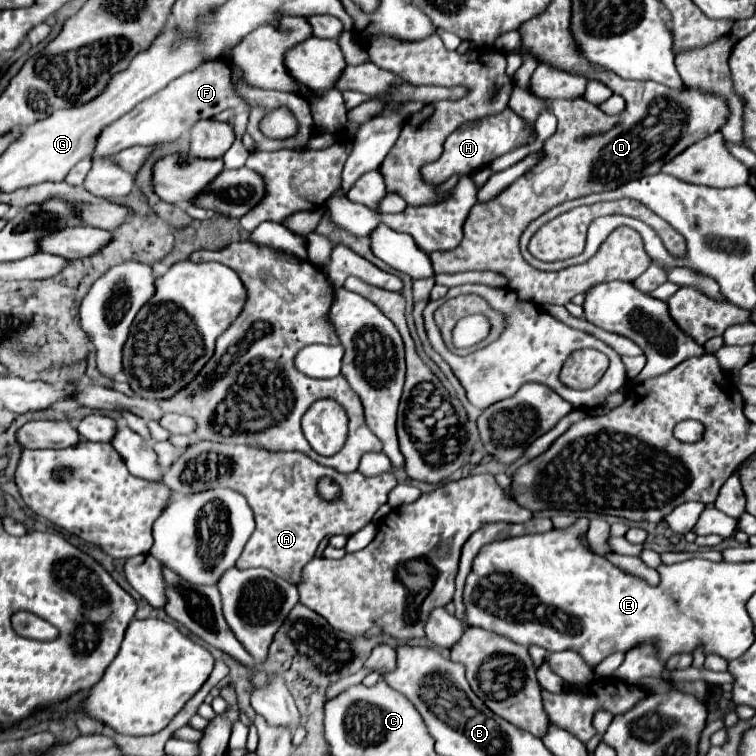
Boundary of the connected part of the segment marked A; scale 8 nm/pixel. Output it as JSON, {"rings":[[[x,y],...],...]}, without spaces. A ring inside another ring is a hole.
{"rings":[[[198,441],[186,449],[186,453],[164,473],[164,483],[170,487],[176,495],[190,495],[214,487],[232,487],[240,491],[246,499],[250,509],[254,511],[256,519],[256,531],[248,539],[240,559],[236,561],[236,567],[248,569],[248,567],[266,567],[278,577],[298,585],[302,567],[314,557],[314,551],[318,549],[318,543],[326,535],[354,535],[358,529],[362,529],[366,523],[372,521],[374,513],[388,501],[388,493],[396,487],[396,477],[392,471],[384,475],[364,477],[360,471],[354,473],[338,473],[330,467],[322,467],[316,461],[312,461],[304,453],[270,453],[260,447],[248,447],[248,445],[224,445],[224,443],[210,443],[210,441]],[[328,477],[338,483],[340,497],[334,501],[324,501],[318,497],[318,479]]]}

